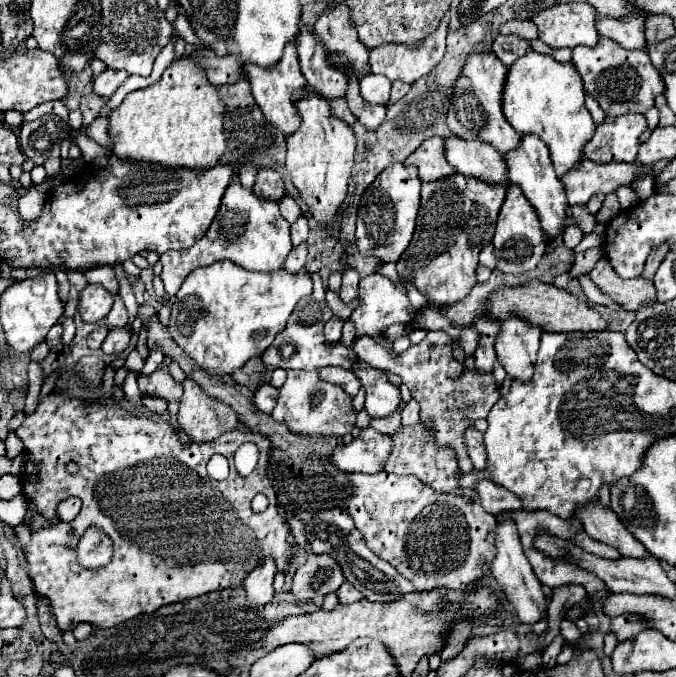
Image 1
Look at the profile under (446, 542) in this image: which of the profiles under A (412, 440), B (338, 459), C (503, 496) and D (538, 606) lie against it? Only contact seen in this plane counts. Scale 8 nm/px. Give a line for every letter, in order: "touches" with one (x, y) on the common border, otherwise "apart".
A: touches (421, 481)
B: touches (365, 472)
C: touches (482, 505)
D: touches (495, 545)

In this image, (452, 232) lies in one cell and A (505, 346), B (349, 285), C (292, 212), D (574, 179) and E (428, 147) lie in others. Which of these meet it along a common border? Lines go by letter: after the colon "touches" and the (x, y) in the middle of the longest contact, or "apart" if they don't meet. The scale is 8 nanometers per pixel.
A: apart
B: apart
C: apart
D: apart
E: touches (438, 178)

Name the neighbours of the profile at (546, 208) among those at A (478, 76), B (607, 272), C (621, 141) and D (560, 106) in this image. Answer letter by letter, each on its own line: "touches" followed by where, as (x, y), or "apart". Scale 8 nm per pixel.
A: touches (513, 148)
B: apart
C: apart
D: touches (547, 149)

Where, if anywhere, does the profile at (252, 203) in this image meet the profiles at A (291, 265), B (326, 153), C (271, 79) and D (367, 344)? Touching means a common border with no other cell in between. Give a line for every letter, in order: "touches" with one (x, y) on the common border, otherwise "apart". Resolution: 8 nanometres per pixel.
A: touches (286, 256)
B: apart
C: apart
D: apart

